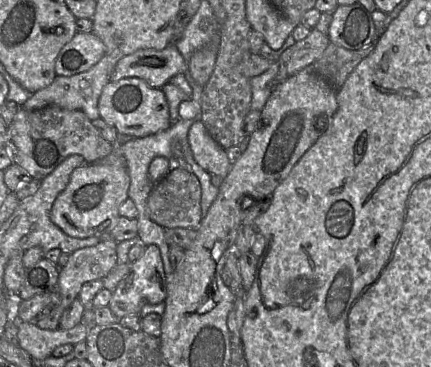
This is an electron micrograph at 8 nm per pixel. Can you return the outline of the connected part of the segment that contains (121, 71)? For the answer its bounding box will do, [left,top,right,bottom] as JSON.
[110,44,187,89]

